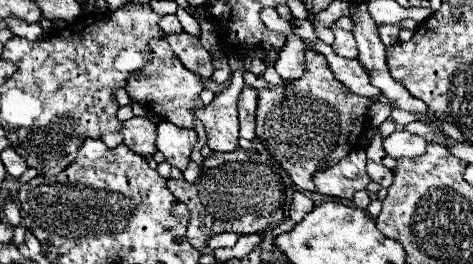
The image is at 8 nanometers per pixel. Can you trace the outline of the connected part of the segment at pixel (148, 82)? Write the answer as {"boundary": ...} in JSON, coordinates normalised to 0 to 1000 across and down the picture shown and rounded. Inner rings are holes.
{"boundary":[[[349,144],[340,152],[319,152],[315,159],[319,205],[323,220],[315,227],[315,242],[307,258],[298,258],[294,273],[281,273],[273,311],[268,311],[268,348],[281,379],[290,379],[302,409],[311,409],[315,424],[374,470],[387,485],[408,485],[419,511],[419,530],[406,568],[404,602],[397,636],[387,652],[387,674],[395,689],[412,689],[429,652],[429,595],[423,568],[433,545],[433,492],[429,470],[416,477],[416,447],[408,432],[412,409],[425,409],[429,386],[421,379],[421,348],[429,341],[429,311],[421,303],[421,288],[412,288],[408,273],[395,273],[387,258],[387,242],[378,242],[378,220],[370,220],[370,205],[362,197],[357,167]]]}

